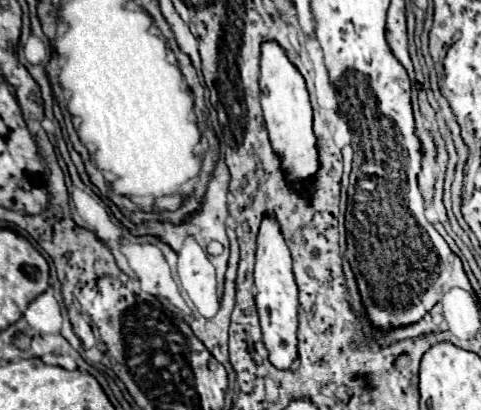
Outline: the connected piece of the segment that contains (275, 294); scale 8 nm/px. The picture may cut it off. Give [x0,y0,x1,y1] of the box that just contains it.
[255,216,297,370]

